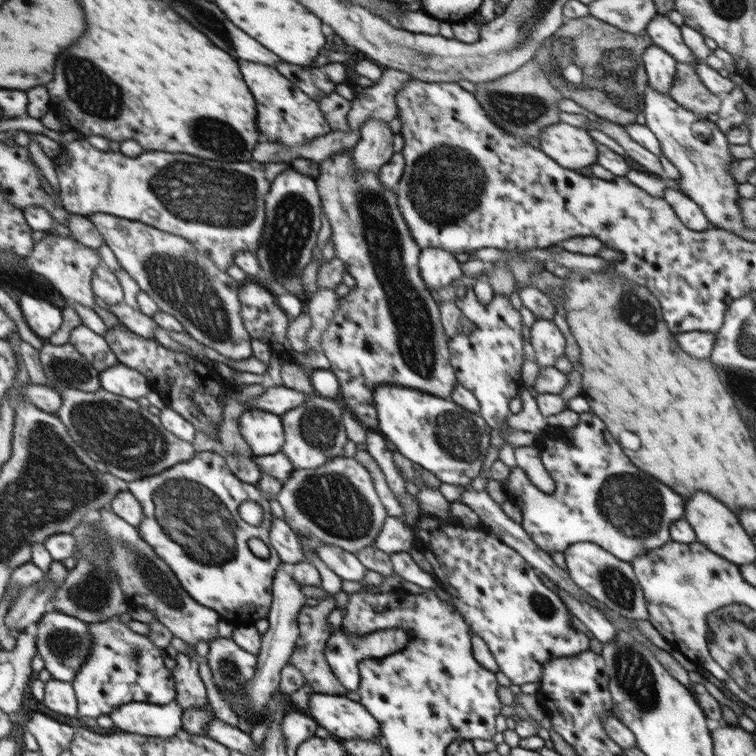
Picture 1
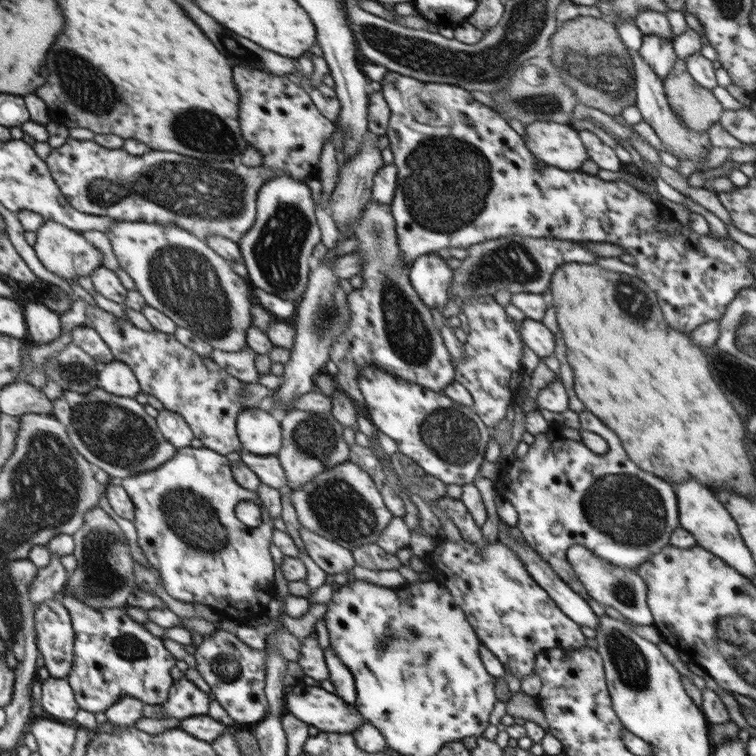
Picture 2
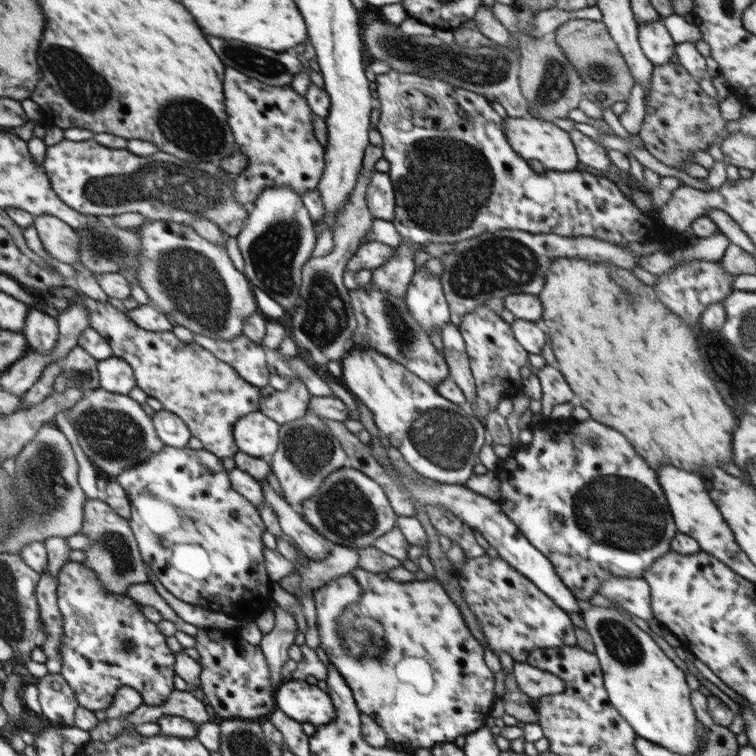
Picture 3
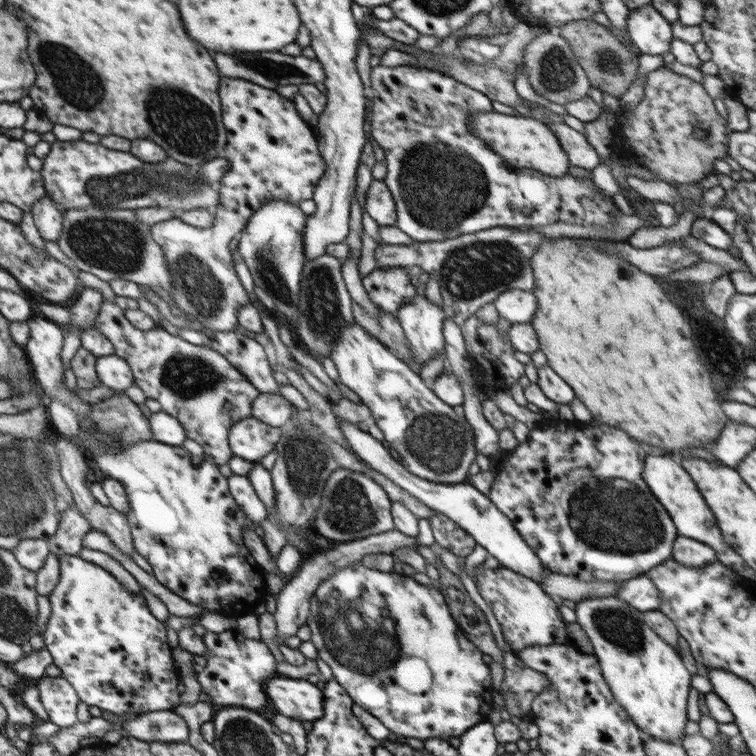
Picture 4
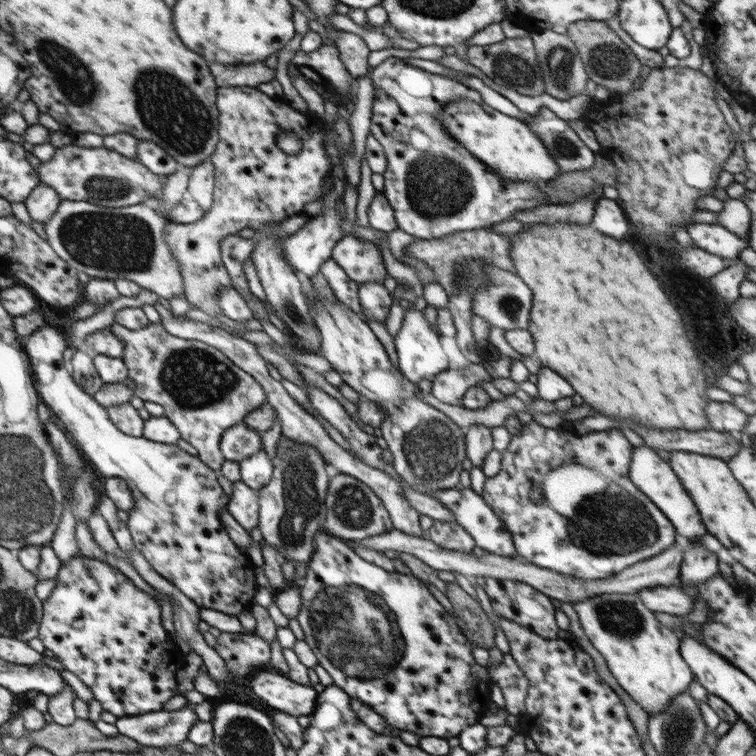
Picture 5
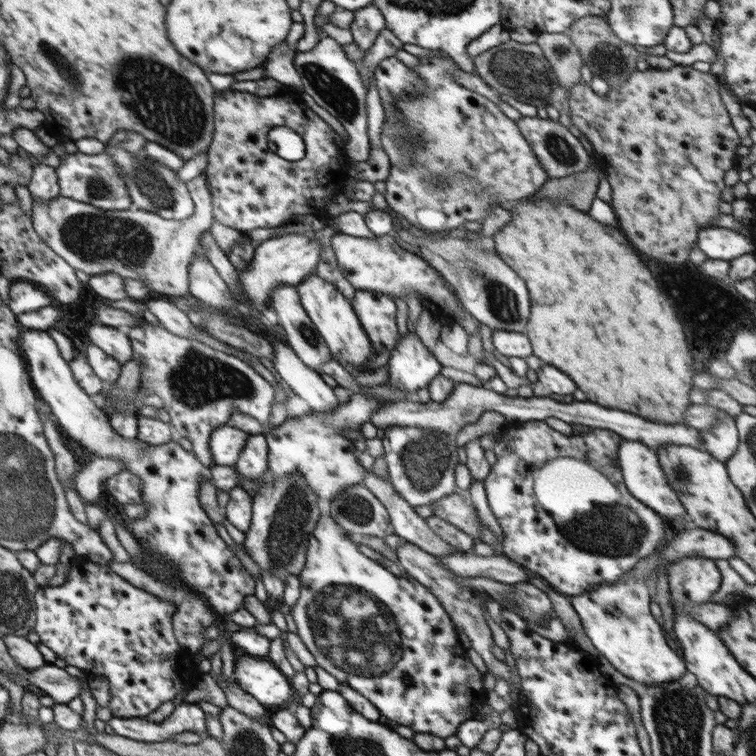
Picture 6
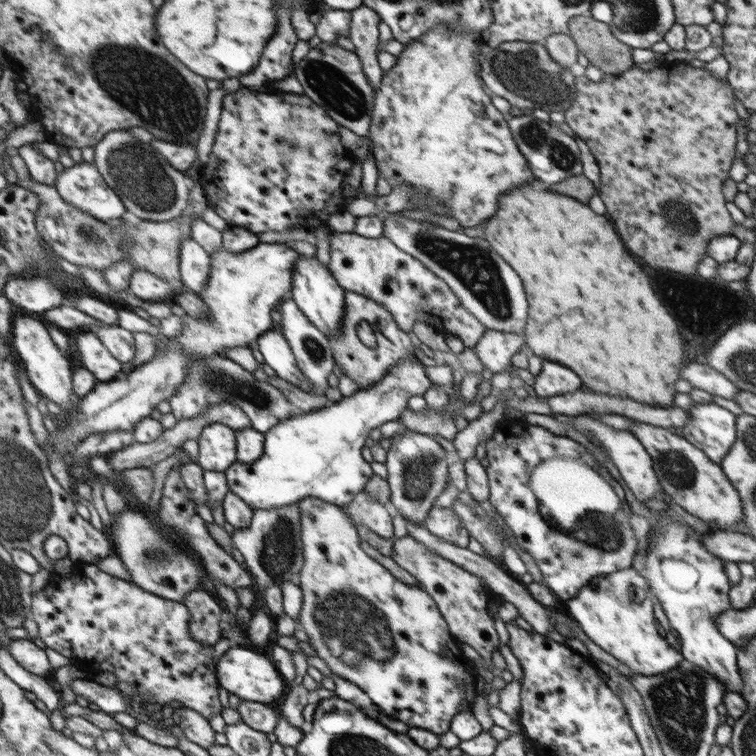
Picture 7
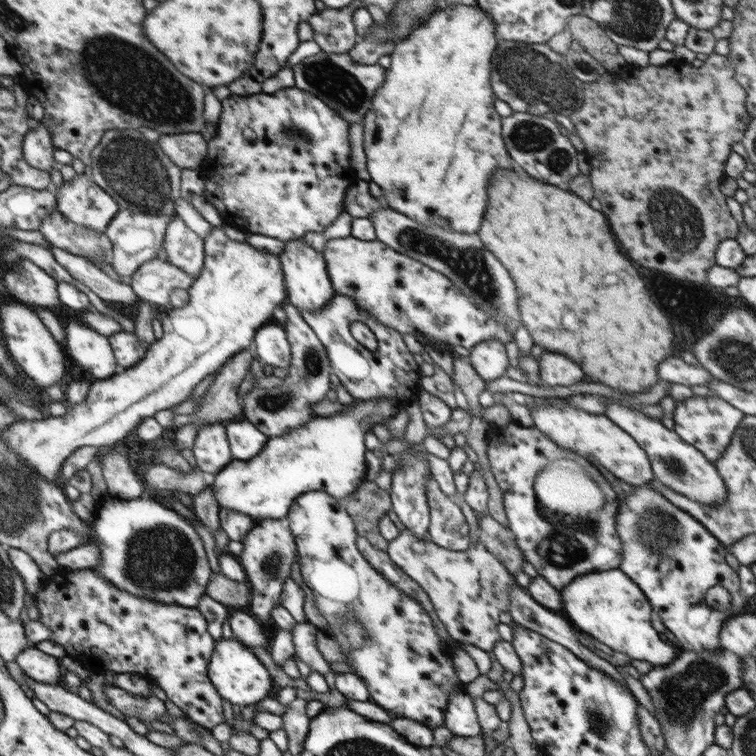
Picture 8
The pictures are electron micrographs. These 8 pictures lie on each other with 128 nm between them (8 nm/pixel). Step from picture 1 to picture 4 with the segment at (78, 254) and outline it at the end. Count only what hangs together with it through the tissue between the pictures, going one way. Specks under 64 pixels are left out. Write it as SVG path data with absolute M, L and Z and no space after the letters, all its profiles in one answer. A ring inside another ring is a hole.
M46 194L30 210L40 236L54 242L58 242L63 225L63 214L57 206L57 202Z

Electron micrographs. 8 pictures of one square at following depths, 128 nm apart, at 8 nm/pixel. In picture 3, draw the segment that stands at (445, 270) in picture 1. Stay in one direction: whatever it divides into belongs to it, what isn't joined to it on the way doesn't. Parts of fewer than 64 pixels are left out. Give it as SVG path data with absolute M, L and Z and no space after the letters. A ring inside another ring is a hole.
M424 266L416 268L408 286L406 306L426 334L441 330L450 322L450 310L442 290L440 276L432 275Z

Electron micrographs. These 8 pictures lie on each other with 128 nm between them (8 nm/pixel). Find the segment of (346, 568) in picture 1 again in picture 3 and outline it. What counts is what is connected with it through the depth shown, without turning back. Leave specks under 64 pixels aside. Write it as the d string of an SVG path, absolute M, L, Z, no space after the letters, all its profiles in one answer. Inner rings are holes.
M262 481L262 492L266 503L271 505L272 511L277 515L279 525L286 536L292 538L303 551L303 555L310 561L320 561L330 553L334 543L305 522L302 514L290 507L282 499L268 481Z

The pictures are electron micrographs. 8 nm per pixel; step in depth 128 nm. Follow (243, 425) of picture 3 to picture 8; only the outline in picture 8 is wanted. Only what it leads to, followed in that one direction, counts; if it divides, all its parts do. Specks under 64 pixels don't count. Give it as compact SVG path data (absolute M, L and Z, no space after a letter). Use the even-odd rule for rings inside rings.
M222 422L203 425L194 440L196 468L213 477L234 459Z

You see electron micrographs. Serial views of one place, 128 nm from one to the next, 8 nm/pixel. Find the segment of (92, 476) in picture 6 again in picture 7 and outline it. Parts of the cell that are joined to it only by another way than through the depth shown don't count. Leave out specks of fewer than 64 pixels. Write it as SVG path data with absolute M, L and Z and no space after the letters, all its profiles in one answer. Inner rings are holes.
M224 400L223 402L208 406L205 412L198 418L186 418L185 420L178 421L173 428L166 429L163 435L156 441L148 443L134 442L132 445L114 452L114 454L107 455L108 467L110 467L110 470L122 471L136 467L154 466L160 462L160 460L164 460L175 453L176 449L182 447L189 439L197 439L207 425L214 423L228 426L235 432L242 428L251 428L252 424L248 416L236 404L232 401L227 402Z

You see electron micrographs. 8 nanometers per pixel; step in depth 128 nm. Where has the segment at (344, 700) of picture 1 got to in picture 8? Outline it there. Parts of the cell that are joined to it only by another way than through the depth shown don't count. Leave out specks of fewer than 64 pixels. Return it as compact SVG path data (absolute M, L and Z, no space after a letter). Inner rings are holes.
M234 638L215 641L212 658L208 661L208 676L224 700L244 707L264 700L275 685L264 664L248 647Z

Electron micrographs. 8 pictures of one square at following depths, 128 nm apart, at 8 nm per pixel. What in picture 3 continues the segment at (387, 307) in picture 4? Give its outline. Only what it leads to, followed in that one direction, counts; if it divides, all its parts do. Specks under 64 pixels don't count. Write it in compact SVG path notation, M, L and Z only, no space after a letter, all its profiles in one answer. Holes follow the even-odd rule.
M391 69L387 73L376 75L375 83L377 84L377 93L379 96L376 103L380 108L380 119L378 124L376 124L376 128L383 138L383 159L390 163L388 176L390 176L394 189L396 205L392 223L404 239L400 245L394 248L396 249L396 254L394 254L386 264L382 264L382 266L373 269L371 283L376 284L382 292L388 292L388 294L392 294L392 296L396 296L396 298L405 296L408 286L410 286L410 280L412 280L412 276L414 276L414 272L416 271L414 262L415 252L420 250L421 244L426 244L426 242L448 242L448 244L453 244L455 242L474 238L482 233L494 232L500 229L521 230L532 234L554 233L567 237L594 237L619 245L636 246L637 248L652 242L657 242L660 244L660 248L665 248L669 251L676 250L676 248L688 248L689 245L678 238L678 232L666 229L661 222L656 222L656 220L653 220L650 216L646 216L646 214L634 204L632 198L628 200L625 194L616 186L616 183L610 181L607 177L597 177L586 171L580 172L577 170L569 172L545 171L543 174L534 172L524 158L520 158L520 156L512 150L512 146L510 146L510 142L508 142L508 138L506 138L504 124L502 124L504 118L492 109L491 101L483 94L466 90L464 87L454 86L452 83L444 82L440 79L404 73L404 71L394 69Z

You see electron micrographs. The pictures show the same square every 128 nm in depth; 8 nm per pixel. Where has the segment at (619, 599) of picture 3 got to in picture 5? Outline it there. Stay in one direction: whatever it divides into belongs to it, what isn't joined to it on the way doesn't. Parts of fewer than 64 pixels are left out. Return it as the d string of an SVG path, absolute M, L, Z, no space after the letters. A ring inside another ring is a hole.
M677 585L644 588L644 590L638 590L638 595L640 595L642 603L652 612L686 616L694 610L694 602L688 597L688 593L678 589Z

